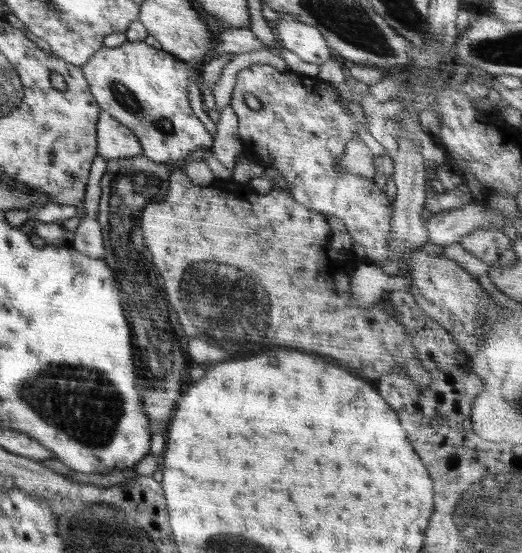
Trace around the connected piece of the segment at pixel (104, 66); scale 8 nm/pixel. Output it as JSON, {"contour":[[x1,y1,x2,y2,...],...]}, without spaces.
{"contour":[[124,42,117,47,101,47,89,61,80,67,90,93,101,110,131,129,140,140,142,154,155,164,176,164,183,161,190,153,201,148,211,148,214,137,209,134,199,121,191,107,187,95,187,80,191,69,175,56,162,49,151,47,145,42]]}

